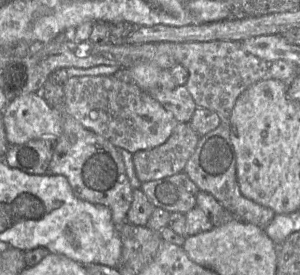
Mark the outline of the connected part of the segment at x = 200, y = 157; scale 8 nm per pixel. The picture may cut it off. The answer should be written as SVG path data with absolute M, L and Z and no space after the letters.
M221 122L216 129L200 137L183 172L196 184L199 190L210 193L237 219L265 229L275 216L272 209L246 198L240 191L236 176L236 155L230 139L229 122Z

